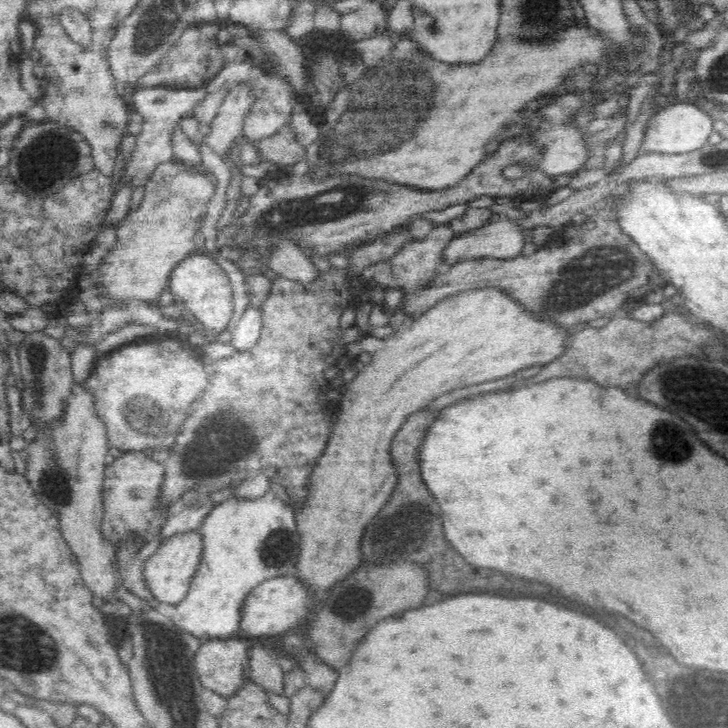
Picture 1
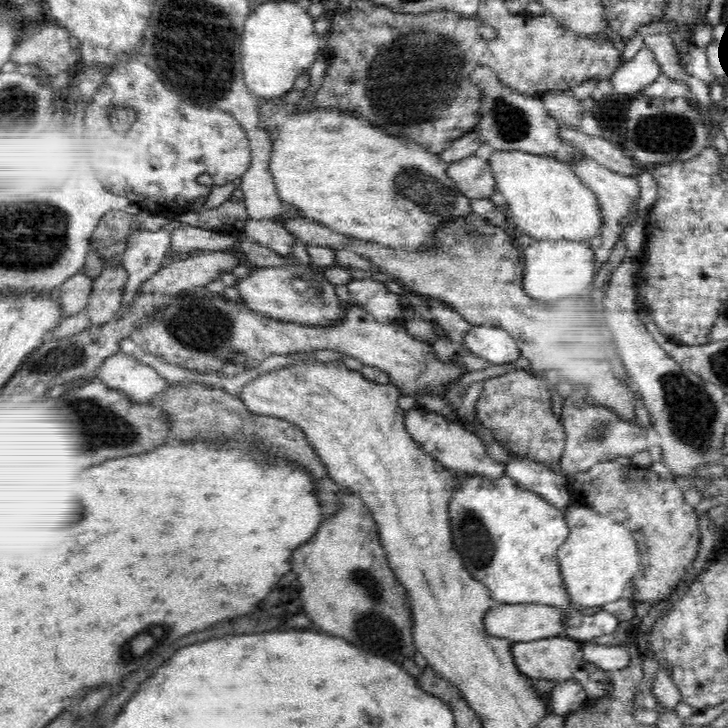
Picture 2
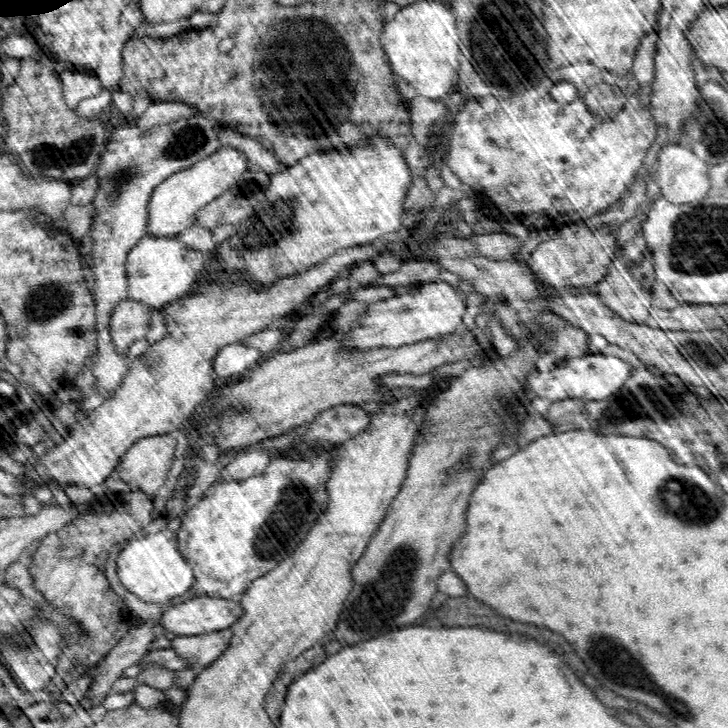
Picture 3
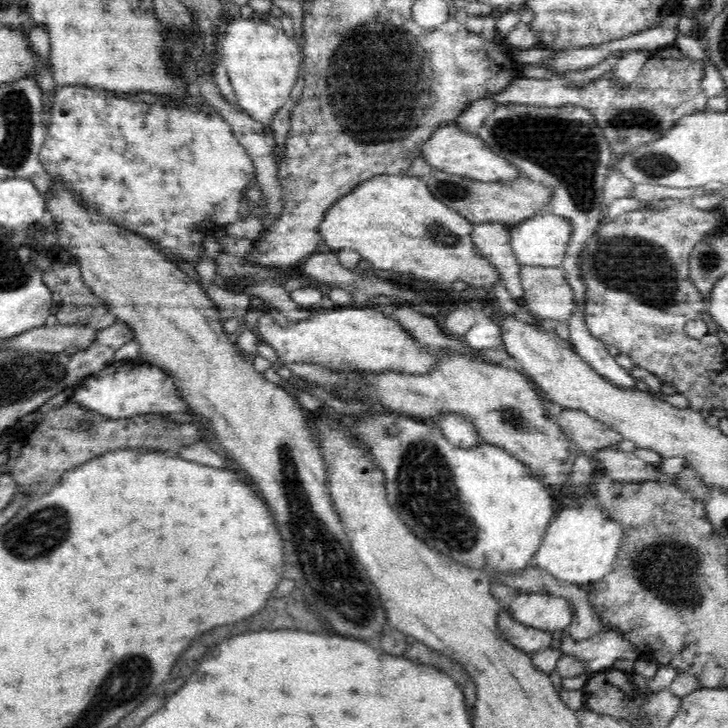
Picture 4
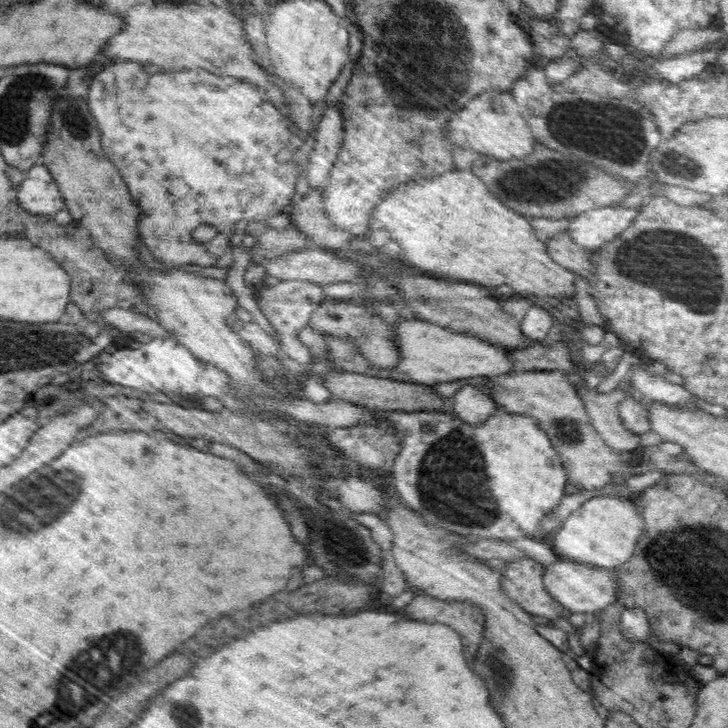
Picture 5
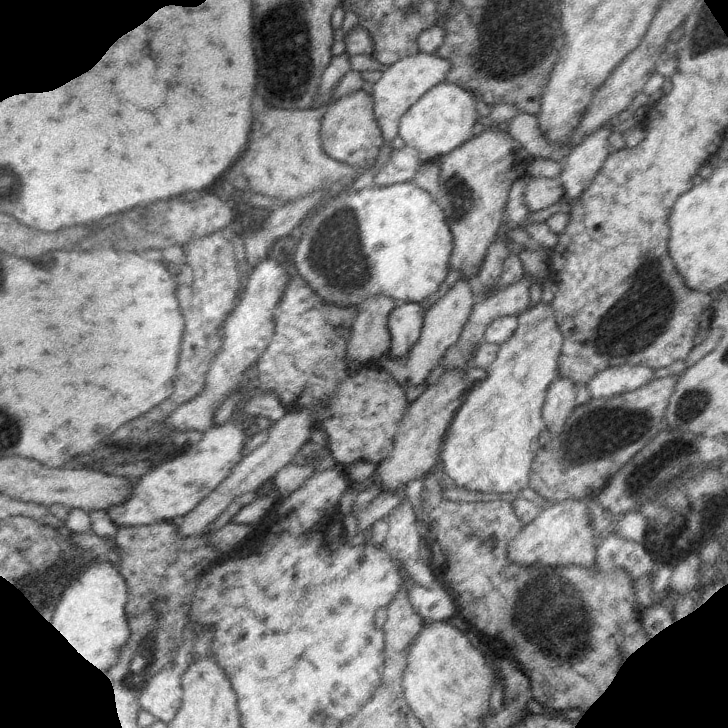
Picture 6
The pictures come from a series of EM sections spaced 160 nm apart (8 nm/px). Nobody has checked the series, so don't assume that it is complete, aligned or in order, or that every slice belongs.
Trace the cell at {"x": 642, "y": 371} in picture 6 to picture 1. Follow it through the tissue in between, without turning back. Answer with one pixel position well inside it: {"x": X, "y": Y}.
{"x": 202, "y": 284}

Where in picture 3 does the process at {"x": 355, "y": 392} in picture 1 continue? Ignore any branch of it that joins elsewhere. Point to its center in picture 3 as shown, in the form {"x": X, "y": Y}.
{"x": 288, "y": 611}

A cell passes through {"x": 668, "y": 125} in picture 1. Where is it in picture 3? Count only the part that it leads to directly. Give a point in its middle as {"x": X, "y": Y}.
{"x": 682, "y": 176}

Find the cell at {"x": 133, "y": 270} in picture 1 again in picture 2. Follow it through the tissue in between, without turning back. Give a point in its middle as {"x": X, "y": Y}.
{"x": 544, "y": 197}

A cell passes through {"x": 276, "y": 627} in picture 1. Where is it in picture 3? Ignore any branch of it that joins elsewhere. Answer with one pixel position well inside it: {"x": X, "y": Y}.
{"x": 201, "y": 615}

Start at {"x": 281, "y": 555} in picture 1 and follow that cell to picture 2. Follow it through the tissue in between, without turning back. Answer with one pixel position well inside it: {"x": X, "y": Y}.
{"x": 511, "y": 539}

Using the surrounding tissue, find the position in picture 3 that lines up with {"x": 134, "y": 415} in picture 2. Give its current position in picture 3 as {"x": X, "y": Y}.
{"x": 605, "y": 403}

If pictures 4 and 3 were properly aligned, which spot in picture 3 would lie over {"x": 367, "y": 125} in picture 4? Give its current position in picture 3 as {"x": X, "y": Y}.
{"x": 320, "y": 113}

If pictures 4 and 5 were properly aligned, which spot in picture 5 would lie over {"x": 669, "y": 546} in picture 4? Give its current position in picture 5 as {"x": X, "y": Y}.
{"x": 691, "y": 544}

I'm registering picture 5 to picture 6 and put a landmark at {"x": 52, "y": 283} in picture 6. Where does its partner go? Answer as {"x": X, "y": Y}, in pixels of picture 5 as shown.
{"x": 172, "y": 611}

